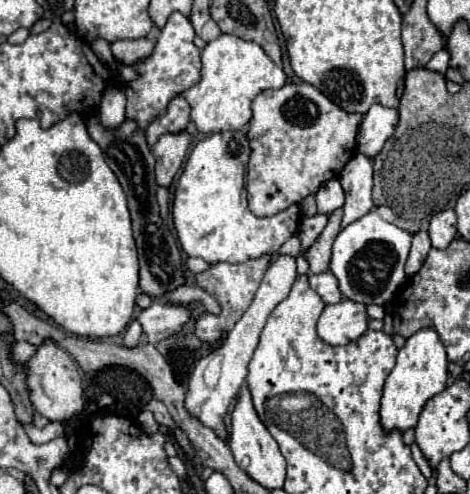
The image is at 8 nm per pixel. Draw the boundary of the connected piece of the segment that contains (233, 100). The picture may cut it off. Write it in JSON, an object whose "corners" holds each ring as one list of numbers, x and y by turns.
{"corners":[[220,35,202,51,202,77,198,85,182,95,192,107,190,119,200,133,216,133,242,129,252,119,252,101,264,89,280,89,286,83,282,67,278,67,258,43,244,41,236,35]]}

